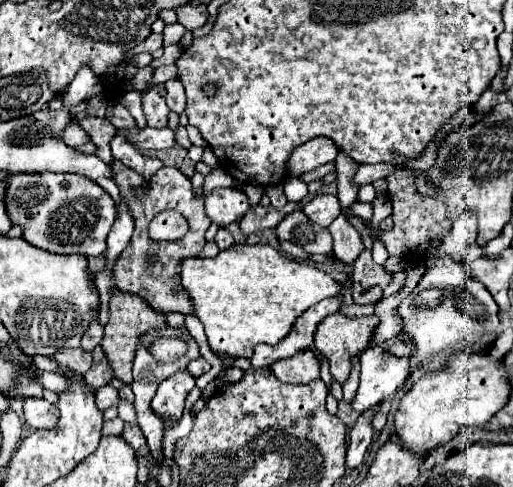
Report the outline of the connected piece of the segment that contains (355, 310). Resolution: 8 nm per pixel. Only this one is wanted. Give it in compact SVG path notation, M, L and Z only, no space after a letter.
M376 303L368 304L366 306L360 306L357 304L342 305L339 312L345 314L345 316L349 316L350 318L367 316L374 313L375 305Z

